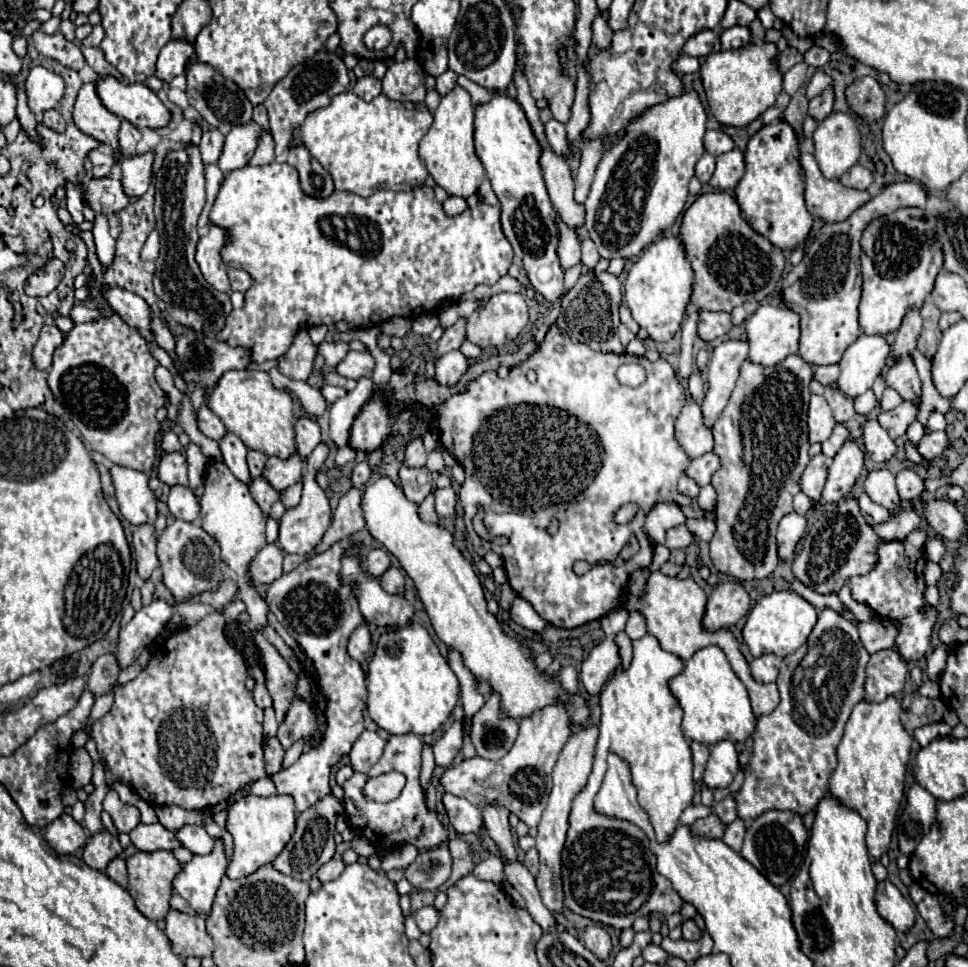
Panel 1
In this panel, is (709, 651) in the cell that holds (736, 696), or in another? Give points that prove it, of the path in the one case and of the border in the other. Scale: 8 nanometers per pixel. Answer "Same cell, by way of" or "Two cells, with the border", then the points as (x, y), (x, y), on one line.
Same cell, by way of (733, 696), (720, 676)

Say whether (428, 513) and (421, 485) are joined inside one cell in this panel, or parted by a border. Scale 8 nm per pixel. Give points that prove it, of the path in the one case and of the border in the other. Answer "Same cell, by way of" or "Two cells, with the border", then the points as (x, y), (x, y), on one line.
Two cells, with the border (419, 505), (425, 499), (427, 499), (427, 497), (431, 493), (434, 493)

